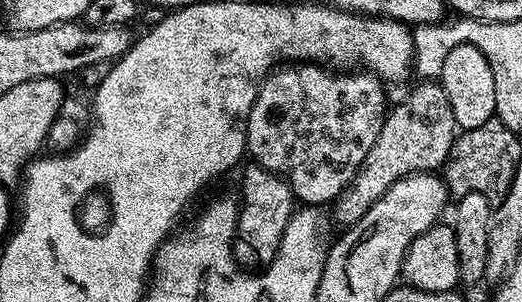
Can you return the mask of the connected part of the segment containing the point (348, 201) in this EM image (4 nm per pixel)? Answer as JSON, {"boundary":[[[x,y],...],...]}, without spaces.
{"boundary":[[[424,80],[419,83],[421,86],[416,86],[396,107],[389,109],[384,116],[384,123],[382,124],[382,132],[378,132],[378,140],[374,140],[374,146],[371,148],[370,152],[367,153],[365,162],[361,164],[360,170],[354,176],[353,180],[345,189],[341,192],[340,197],[334,202],[334,208],[336,208],[336,214],[334,210],[334,218],[337,223],[341,222],[341,227],[347,228],[355,224],[358,220],[362,220],[362,216],[366,216],[366,212],[379,200],[380,197],[386,191],[390,189],[398,180],[402,180],[406,176],[411,174],[426,174],[429,172],[436,172],[443,167],[444,163],[447,162],[450,152],[452,151],[452,146],[456,143],[458,137],[458,127],[456,121],[454,120],[454,108],[450,108],[450,96],[446,96],[444,87],[440,85],[439,81],[436,80]]]}

